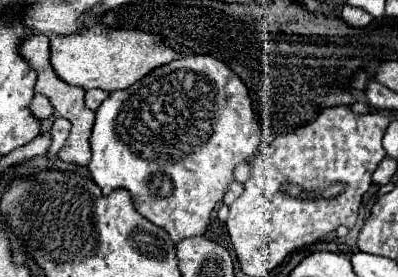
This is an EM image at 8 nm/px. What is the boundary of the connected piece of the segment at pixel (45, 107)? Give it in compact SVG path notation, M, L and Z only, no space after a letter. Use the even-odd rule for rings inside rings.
M34 94L32 102L30 102L30 110L32 110L32 114L34 114L38 120L50 118L50 116L54 114L54 108L52 108L50 100L48 100L46 96L42 96L42 94Z

